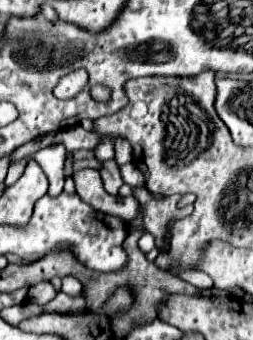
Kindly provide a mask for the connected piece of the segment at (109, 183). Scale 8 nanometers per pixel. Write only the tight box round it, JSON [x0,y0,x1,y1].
[100,159,124,195]

